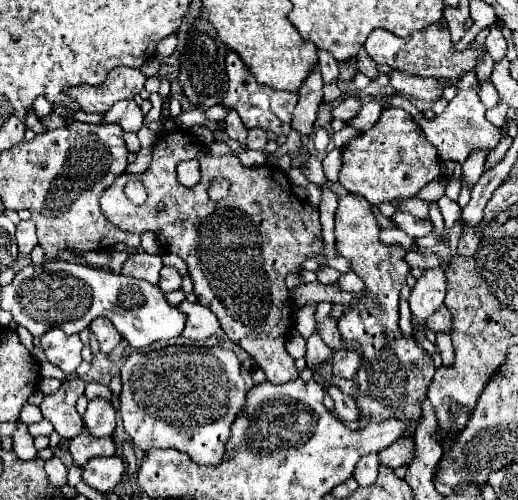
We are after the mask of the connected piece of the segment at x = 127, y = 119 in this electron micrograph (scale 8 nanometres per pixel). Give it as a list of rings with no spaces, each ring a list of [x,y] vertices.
[[[118,101],[106,113],[102,123],[116,123],[122,131],[138,131],[142,127],[142,111],[134,101]]]

